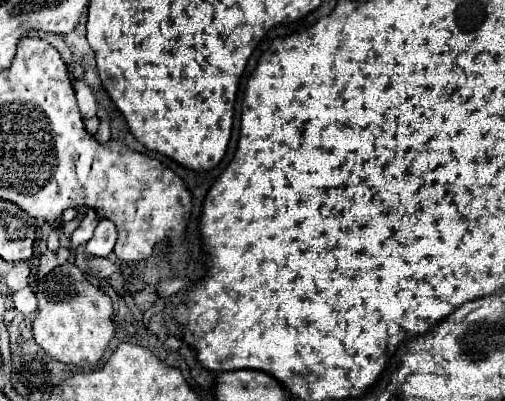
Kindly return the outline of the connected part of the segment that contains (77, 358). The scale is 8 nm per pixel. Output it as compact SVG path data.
M64 263L54 269L54 277L42 277L38 281L36 297L38 313L32 327L34 341L60 363L84 369L98 365L114 339L114 309L108 293L90 283L74 263Z

